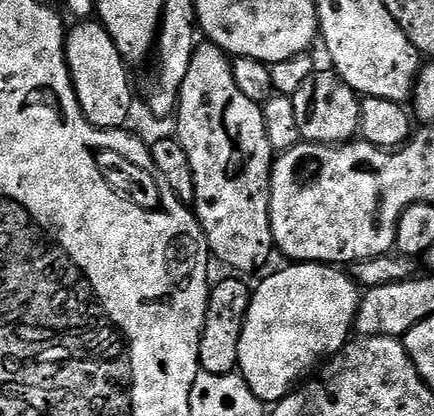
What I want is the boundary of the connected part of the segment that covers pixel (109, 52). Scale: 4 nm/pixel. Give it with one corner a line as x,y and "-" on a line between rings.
98,19
78,21
67,33
67,65
83,117
95,128
123,128
131,116
129,65

